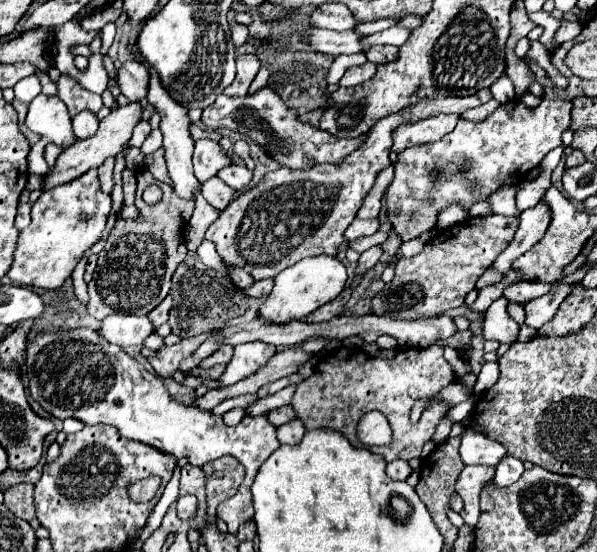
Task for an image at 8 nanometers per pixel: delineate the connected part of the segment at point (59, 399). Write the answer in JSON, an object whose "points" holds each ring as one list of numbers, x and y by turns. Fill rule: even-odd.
{"points":[[92,328,48,330,36,336,28,344,26,366,32,398,60,420,78,418,86,424,102,422,116,426,126,438,150,444,174,456,188,456,188,462,198,467,226,454,236,456,246,474,238,492,218,506,218,518,228,524,230,534,236,534,244,522,252,520,252,480,260,464,280,446,277,428,266,416,244,416,238,426,226,426,222,418,210,412,174,402,162,378,148,372,144,364,128,356,120,346,108,344]]}

